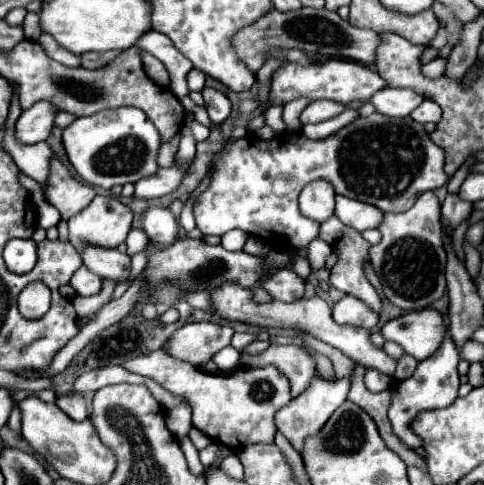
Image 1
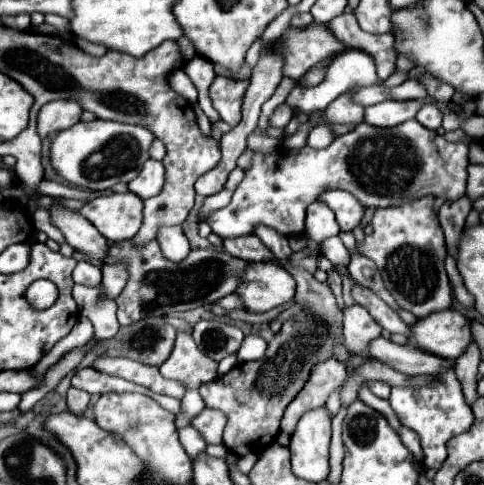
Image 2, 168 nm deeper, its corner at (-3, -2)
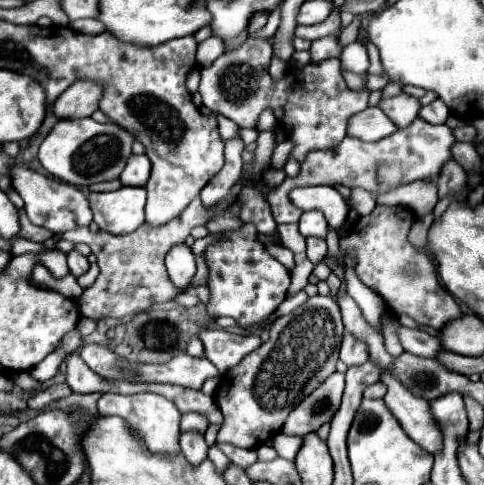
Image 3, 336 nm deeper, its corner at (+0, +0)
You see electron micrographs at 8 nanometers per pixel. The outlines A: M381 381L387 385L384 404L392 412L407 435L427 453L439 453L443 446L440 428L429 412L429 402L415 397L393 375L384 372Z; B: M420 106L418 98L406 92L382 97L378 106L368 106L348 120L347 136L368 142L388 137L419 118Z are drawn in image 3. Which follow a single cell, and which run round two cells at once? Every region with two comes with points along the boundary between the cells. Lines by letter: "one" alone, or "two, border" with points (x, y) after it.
A: one
B: two, border (376, 106), (388, 116), (398, 128)

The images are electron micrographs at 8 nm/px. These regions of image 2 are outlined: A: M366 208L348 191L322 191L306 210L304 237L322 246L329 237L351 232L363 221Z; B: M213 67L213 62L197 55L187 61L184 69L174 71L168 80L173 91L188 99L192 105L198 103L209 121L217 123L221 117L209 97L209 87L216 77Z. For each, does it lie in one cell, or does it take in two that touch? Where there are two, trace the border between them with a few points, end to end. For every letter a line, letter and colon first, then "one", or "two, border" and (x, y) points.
A: two, border (317, 200), (322, 202), (332, 212), (340, 231)
B: two, border (184, 69), (184, 72), (194, 84), (198, 102)

